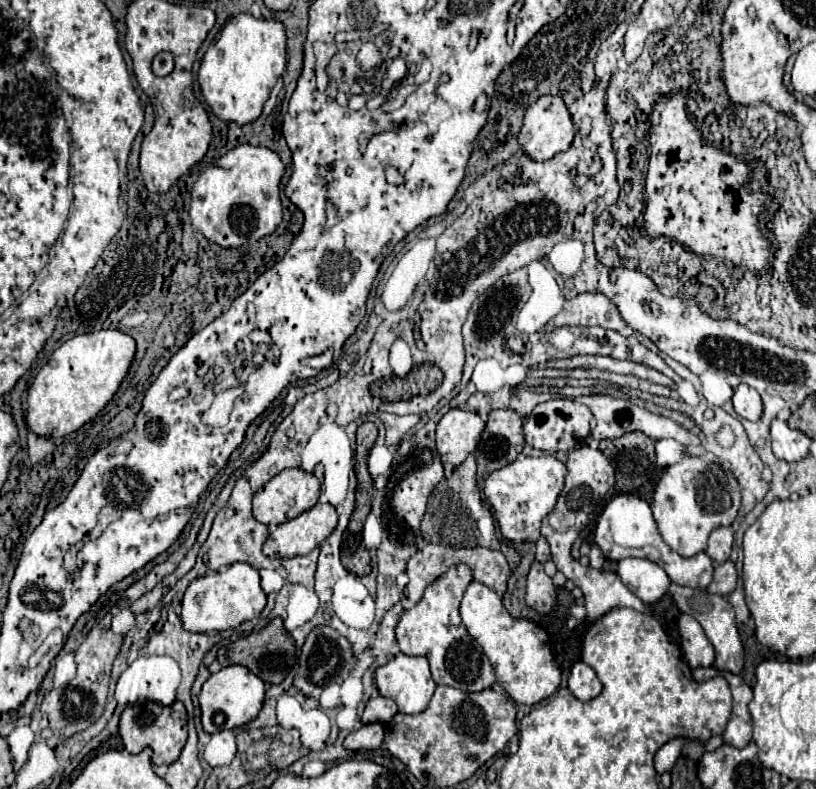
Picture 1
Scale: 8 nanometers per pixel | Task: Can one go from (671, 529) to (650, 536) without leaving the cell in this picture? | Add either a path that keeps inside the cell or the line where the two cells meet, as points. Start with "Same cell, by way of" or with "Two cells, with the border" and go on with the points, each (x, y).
Two cells, with the border (650, 501), (658, 529), (664, 541), (676, 553), (679, 553), (682, 557), (693, 557), (701, 552), (705, 552)

